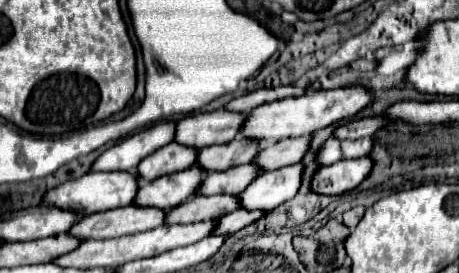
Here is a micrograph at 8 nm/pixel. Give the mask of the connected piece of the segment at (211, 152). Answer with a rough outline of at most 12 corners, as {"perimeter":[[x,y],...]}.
{"perimeter":[[236,136],[208,146],[198,166],[208,172],[254,162],[260,140]]}

